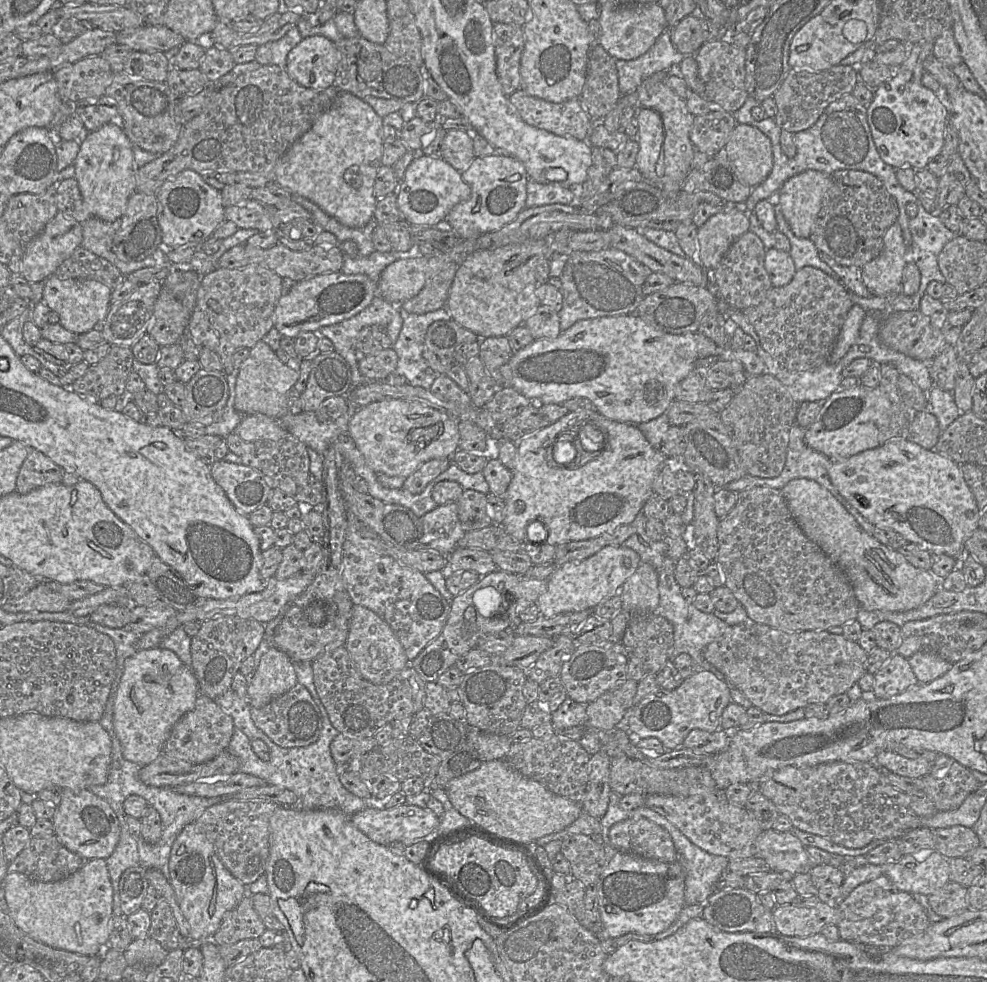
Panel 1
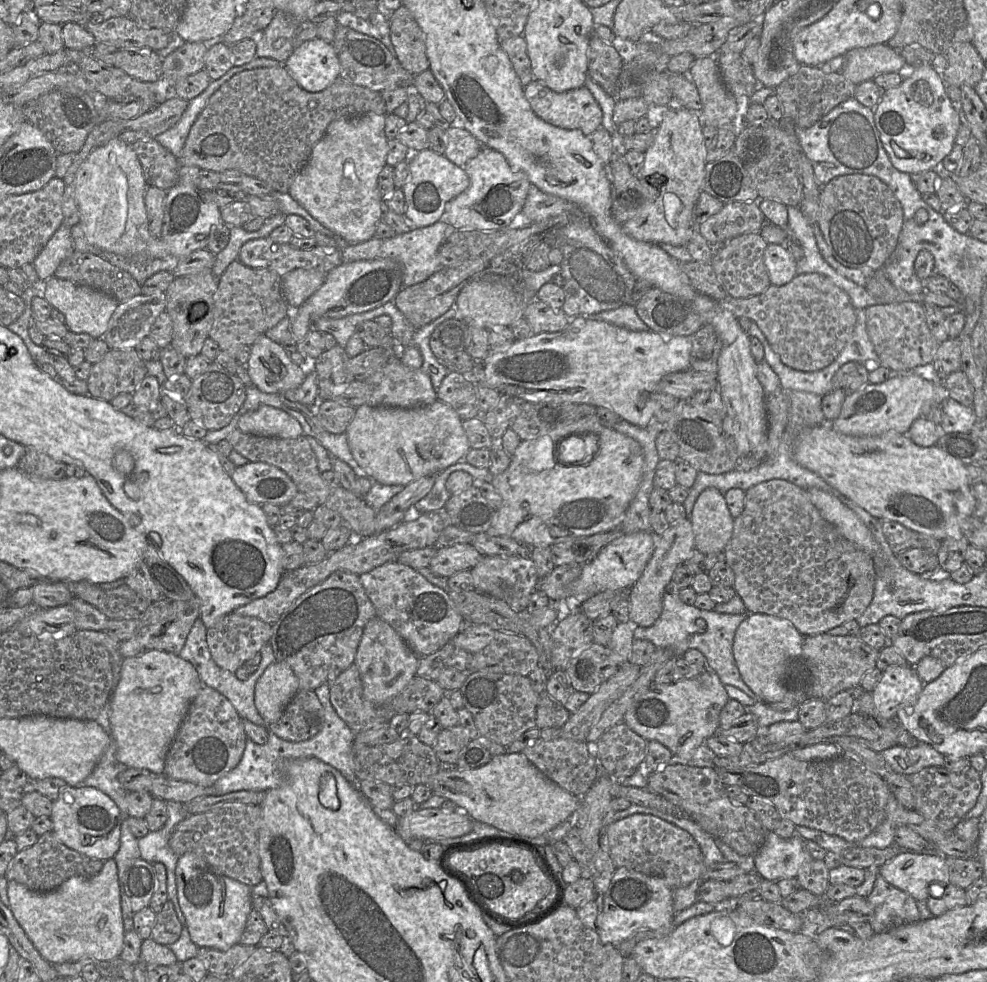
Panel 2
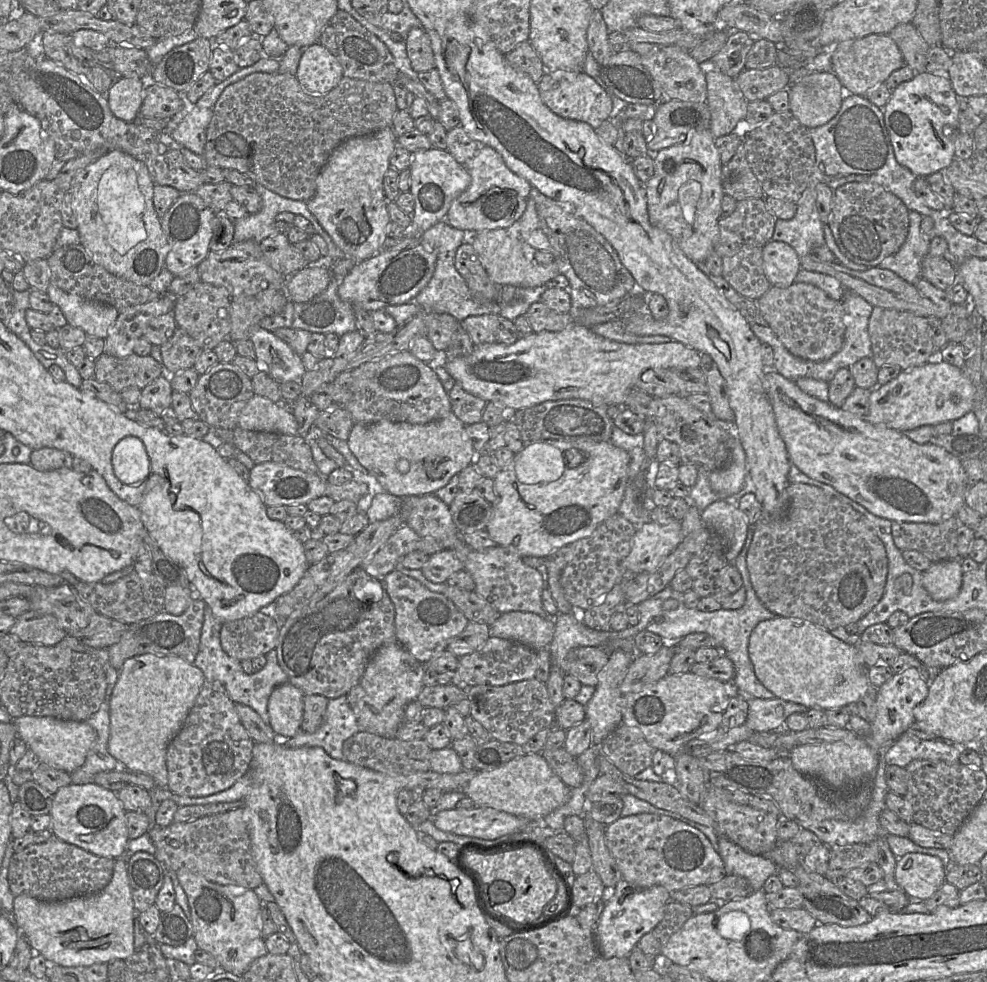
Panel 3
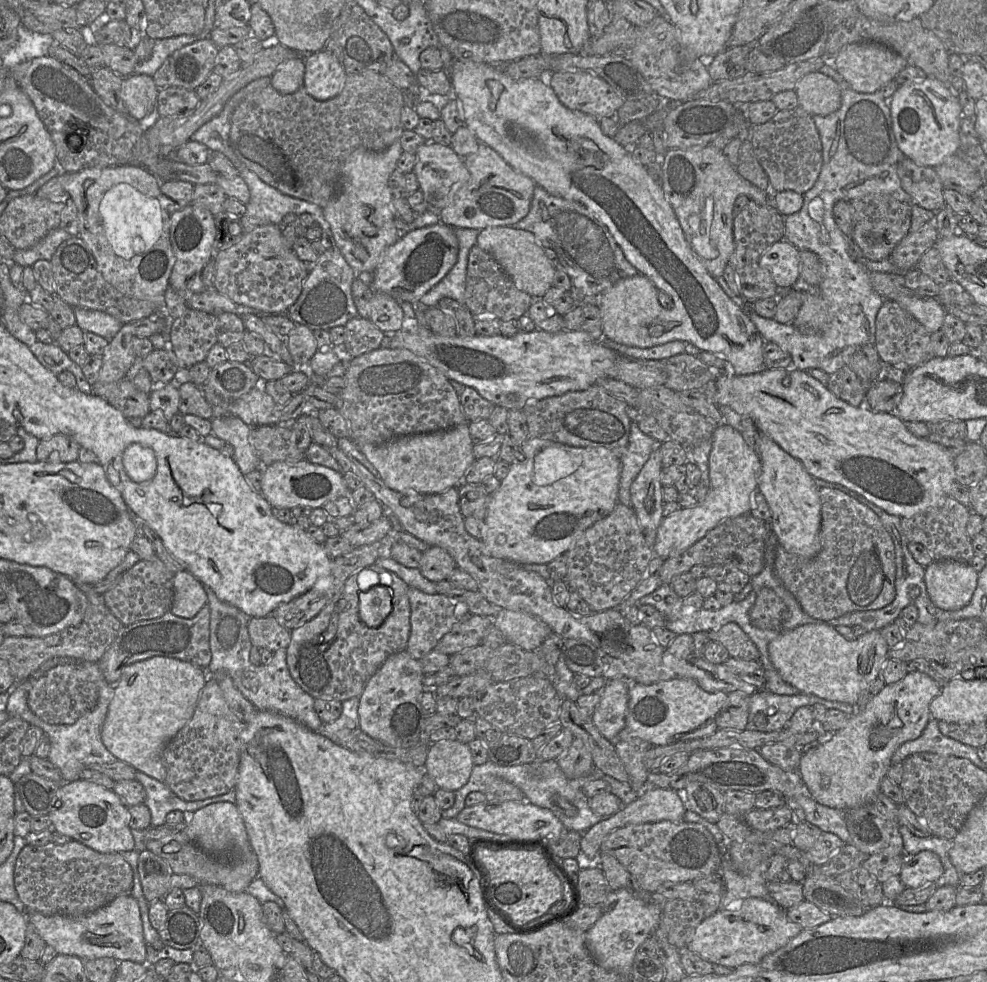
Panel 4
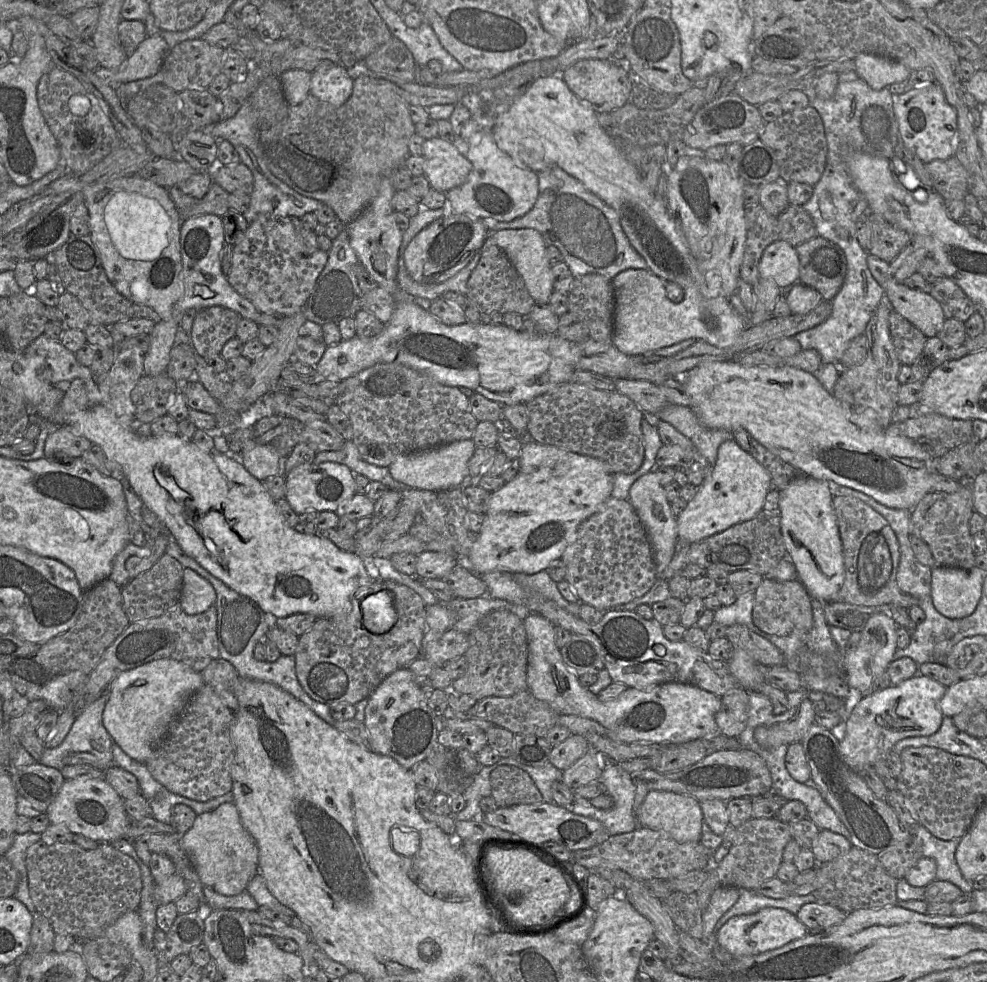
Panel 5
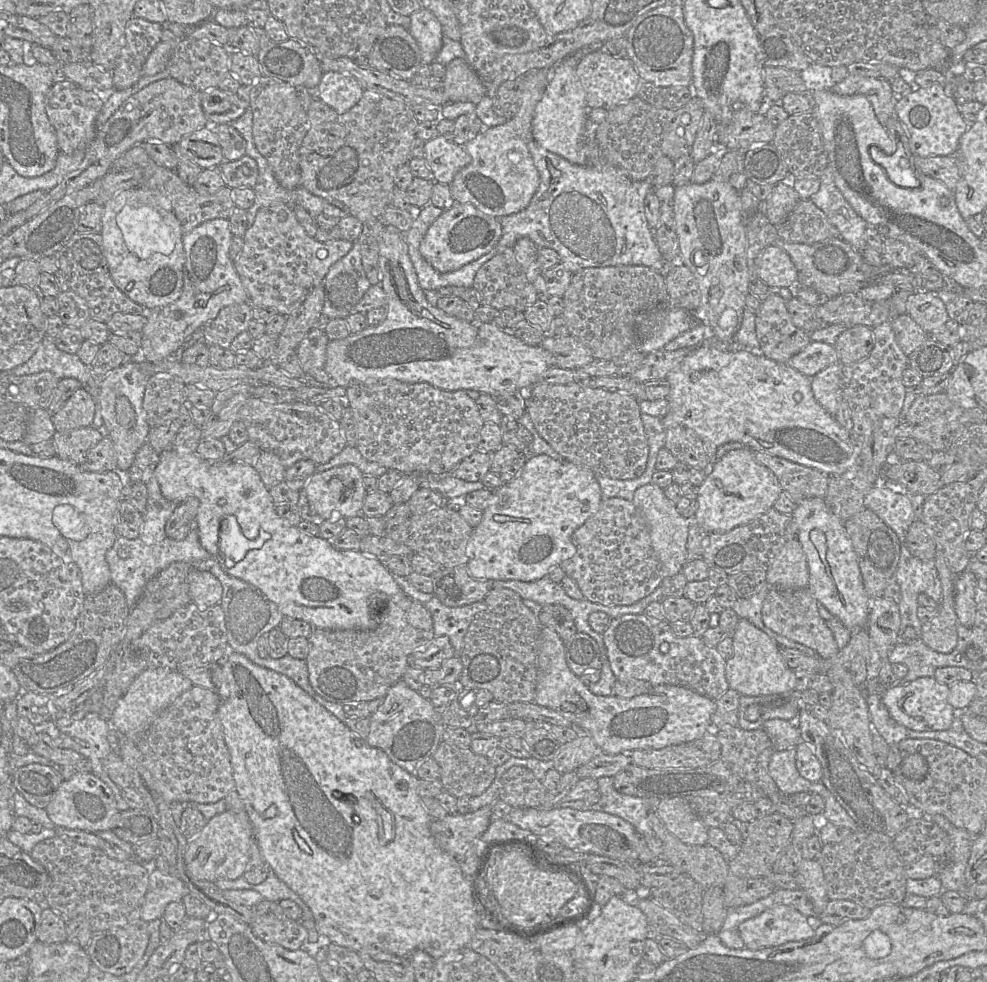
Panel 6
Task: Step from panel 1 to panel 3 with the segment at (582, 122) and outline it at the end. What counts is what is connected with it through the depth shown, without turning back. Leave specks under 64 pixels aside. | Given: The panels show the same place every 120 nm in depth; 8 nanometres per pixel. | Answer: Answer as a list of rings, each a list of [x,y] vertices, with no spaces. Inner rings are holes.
[[[582,70],[546,73],[537,85],[541,100],[552,112],[562,118],[585,122],[594,129],[609,118],[613,108],[612,97],[607,90]]]

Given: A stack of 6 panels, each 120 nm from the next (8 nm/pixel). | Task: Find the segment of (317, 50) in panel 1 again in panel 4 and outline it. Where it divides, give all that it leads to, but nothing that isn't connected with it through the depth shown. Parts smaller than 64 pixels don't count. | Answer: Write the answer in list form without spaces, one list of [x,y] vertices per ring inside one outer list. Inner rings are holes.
[[[325,50],[304,57],[305,74],[303,87],[319,101],[337,96],[343,89],[347,77],[341,63]]]

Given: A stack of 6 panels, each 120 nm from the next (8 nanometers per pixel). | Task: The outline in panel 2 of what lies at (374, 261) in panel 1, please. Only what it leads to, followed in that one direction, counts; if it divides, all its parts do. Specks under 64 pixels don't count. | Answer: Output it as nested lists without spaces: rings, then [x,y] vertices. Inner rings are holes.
[[[437,221],[436,223],[423,227],[411,229],[410,231],[396,235],[390,239],[379,239],[373,237],[367,241],[352,244],[344,248],[342,252],[343,263],[361,260],[373,260],[377,258],[390,258],[402,265],[404,287],[409,287],[425,281],[432,274],[443,268],[438,259],[438,249],[446,242],[447,237],[455,232],[452,225]]]

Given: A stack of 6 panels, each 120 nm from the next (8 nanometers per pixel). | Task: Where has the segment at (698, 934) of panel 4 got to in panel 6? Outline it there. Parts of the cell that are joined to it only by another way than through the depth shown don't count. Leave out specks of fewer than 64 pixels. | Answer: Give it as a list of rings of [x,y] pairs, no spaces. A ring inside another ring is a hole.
[[[783,904],[743,921],[738,930],[745,947],[751,950],[800,941],[815,934],[808,917],[794,907]]]

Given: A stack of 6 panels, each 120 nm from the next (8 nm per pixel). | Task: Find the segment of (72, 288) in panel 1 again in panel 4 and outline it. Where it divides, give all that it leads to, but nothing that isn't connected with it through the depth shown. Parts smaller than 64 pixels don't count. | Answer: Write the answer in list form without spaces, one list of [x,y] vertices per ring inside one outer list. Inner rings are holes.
[[[73,307],[76,318],[76,325],[83,332],[92,332],[111,341],[118,333],[123,323],[117,318],[98,310],[91,310],[82,307]]]

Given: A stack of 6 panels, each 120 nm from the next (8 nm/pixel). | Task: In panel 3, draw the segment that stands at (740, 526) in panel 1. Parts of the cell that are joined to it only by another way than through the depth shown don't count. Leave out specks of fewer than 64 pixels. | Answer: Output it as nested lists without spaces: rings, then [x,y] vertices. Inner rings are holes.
[[[790,483],[786,492],[790,501],[787,516],[772,519],[762,511],[761,518],[752,526],[746,562],[757,597],[777,617],[801,618],[828,631],[858,622],[879,603],[884,594],[888,573],[884,544],[861,513],[821,488]]]

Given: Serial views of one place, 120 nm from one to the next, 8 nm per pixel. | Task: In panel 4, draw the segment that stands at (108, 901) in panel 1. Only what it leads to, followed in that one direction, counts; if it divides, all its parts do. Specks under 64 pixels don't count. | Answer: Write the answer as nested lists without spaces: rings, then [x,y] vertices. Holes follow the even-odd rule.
[[[132,895],[118,896],[108,905],[79,918],[68,916],[45,916],[27,912],[28,922],[58,954],[77,956],[82,960],[113,958],[120,961],[146,962],[146,946],[141,914]]]

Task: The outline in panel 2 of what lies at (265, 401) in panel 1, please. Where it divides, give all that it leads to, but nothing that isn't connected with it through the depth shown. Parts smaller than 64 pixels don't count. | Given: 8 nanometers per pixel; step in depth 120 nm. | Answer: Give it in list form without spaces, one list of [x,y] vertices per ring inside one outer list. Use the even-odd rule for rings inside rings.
[[[262,334],[251,347],[246,369],[252,383],[260,391],[280,394],[301,385],[305,374],[299,365],[290,360],[279,343]]]

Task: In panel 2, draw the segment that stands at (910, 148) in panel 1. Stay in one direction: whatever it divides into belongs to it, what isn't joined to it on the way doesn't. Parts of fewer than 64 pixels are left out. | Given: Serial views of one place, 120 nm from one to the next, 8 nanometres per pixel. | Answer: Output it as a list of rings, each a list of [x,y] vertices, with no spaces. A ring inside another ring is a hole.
[[[922,65],[915,68],[903,67],[897,73],[903,75],[904,80],[899,86],[883,91],[879,103],[874,108],[874,121],[881,142],[891,163],[899,171],[915,175],[936,170],[940,167],[943,159],[951,153],[955,145],[959,125],[958,113],[946,92],[943,76],[931,65]]]

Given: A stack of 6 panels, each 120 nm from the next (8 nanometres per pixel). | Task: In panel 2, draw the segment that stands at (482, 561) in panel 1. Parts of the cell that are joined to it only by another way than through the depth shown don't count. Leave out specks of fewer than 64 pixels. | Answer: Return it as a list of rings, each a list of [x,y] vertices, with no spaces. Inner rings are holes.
[[[458,544],[437,550],[428,568],[434,575],[448,579],[458,572],[471,570],[482,558],[471,544]]]

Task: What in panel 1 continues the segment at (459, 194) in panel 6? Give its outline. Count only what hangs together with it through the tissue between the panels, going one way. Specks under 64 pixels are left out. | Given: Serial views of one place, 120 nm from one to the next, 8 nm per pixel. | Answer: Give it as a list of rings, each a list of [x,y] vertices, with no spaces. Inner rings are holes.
[[[498,152],[486,157],[476,157],[461,176],[470,186],[471,196],[455,205],[447,214],[448,223],[460,237],[479,237],[497,231],[515,220],[526,207],[529,176],[524,164],[507,153]]]

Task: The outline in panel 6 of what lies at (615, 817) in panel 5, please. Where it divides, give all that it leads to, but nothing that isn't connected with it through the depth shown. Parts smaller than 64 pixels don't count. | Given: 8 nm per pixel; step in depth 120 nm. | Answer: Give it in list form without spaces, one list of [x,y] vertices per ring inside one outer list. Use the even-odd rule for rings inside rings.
[[[609,776],[598,778],[597,781],[601,798],[596,804],[588,805],[586,811],[595,810],[618,816],[632,824],[641,836],[654,837],[648,814],[656,810],[660,799],[622,794],[615,789]]]

